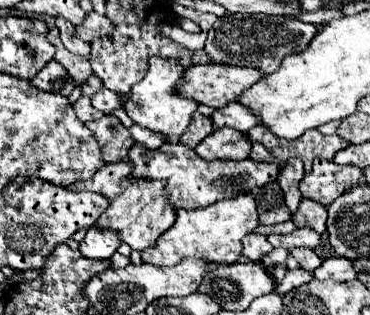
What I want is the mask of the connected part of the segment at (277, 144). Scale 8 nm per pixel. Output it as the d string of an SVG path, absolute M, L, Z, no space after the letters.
M263 125L251 127L247 131L247 137L255 143L263 143L267 147L269 153L273 153L279 161L289 161L291 157L299 157L305 163L305 171L311 171L311 163L315 157L327 159L331 161L335 157L337 151L349 147L349 141L341 139L339 135L323 135L317 129L309 129L307 133L303 133L303 137L299 137L299 141L283 141L279 137L275 137L273 133L267 133L267 129L263 129Z

